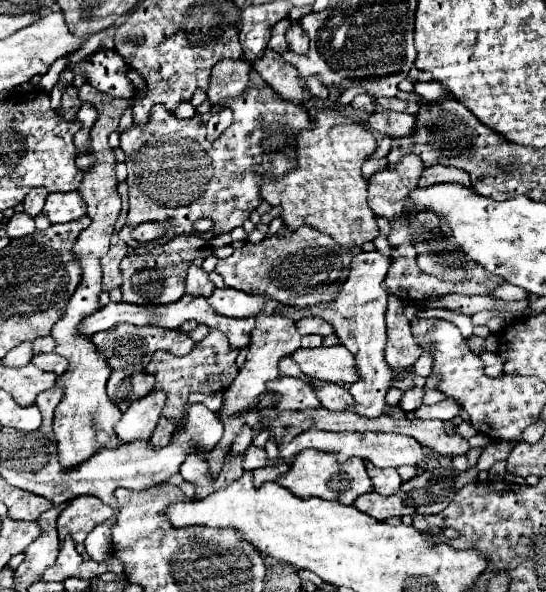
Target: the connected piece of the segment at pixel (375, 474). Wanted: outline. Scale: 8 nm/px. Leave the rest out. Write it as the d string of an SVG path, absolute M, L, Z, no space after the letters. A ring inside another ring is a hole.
M367 463L367 473L373 481L373 487L381 495L391 495L401 487L401 477L397 469L377 469L373 463Z

